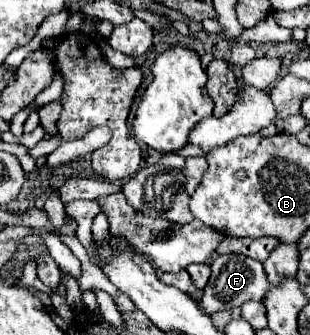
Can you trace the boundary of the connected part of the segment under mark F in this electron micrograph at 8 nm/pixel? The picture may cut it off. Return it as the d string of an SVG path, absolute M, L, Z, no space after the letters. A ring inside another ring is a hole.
M238 254L218 256L212 262L212 274L210 274L206 288L202 290L202 298L200 298L198 306L204 314L210 316L210 314L220 312L220 310L230 310L230 308L242 306L248 300L262 300L266 296L268 288L270 288L270 284L266 280L264 268L258 260L238 258Z

